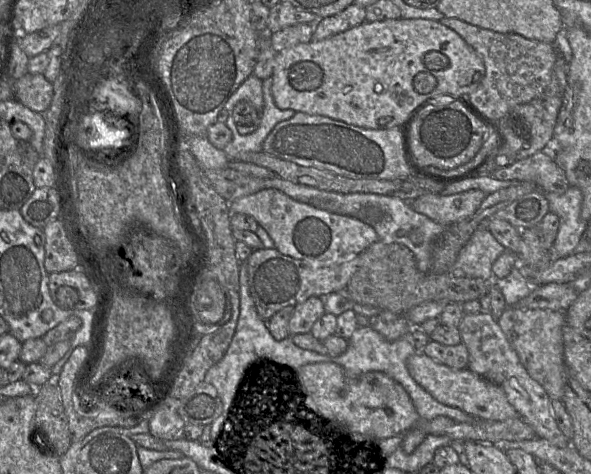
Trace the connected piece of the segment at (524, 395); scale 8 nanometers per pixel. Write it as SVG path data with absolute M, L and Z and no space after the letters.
M483 311L476 314L464 314L458 330L469 352L467 368L499 385L518 415L534 429L538 438L546 439L560 448L570 445L571 441L561 432L552 414L551 399L547 392L529 375L493 315Z

